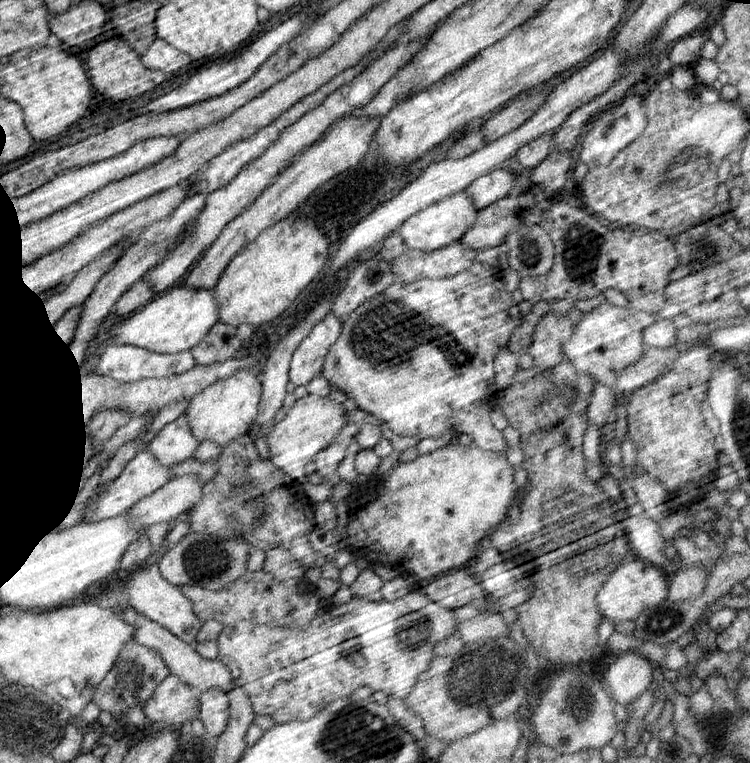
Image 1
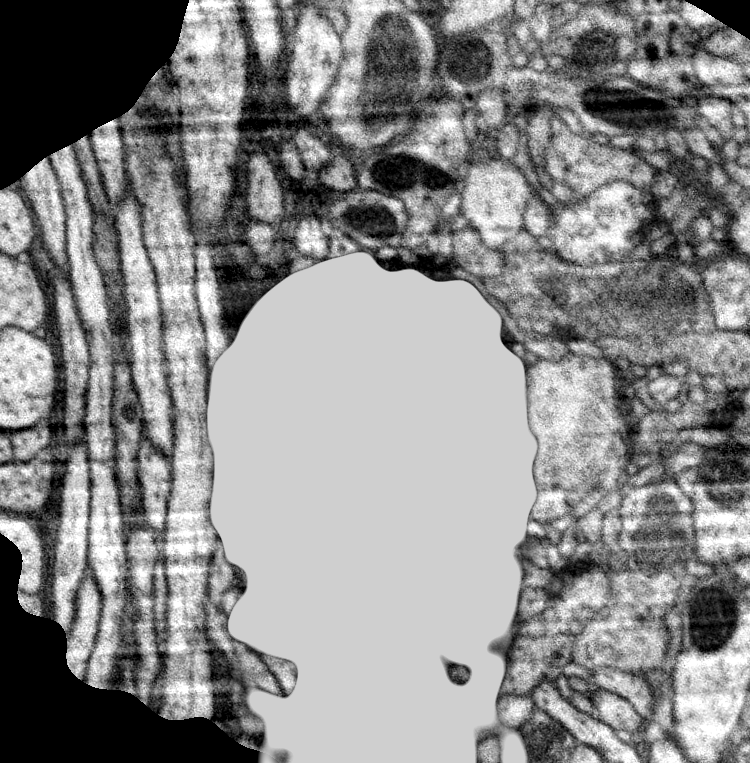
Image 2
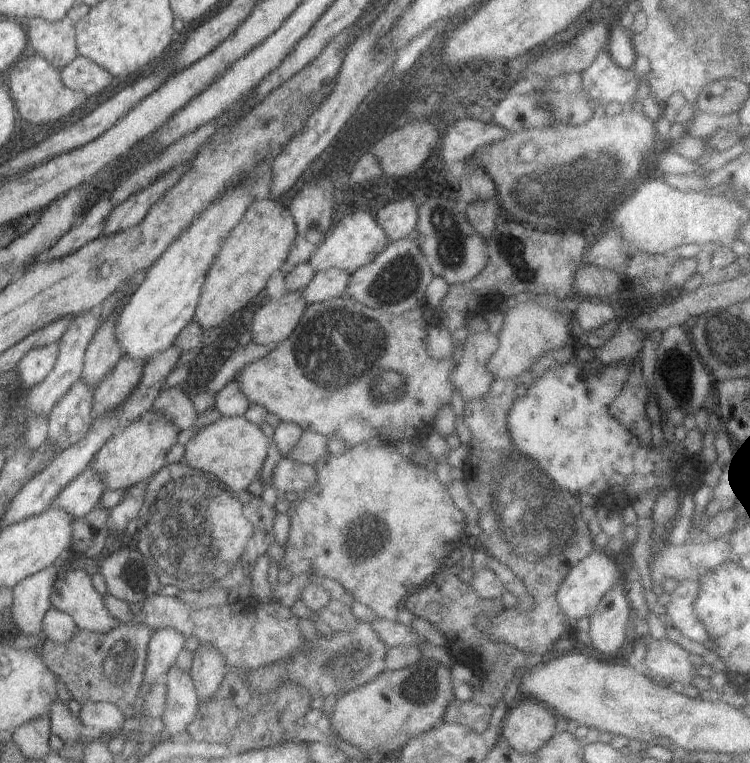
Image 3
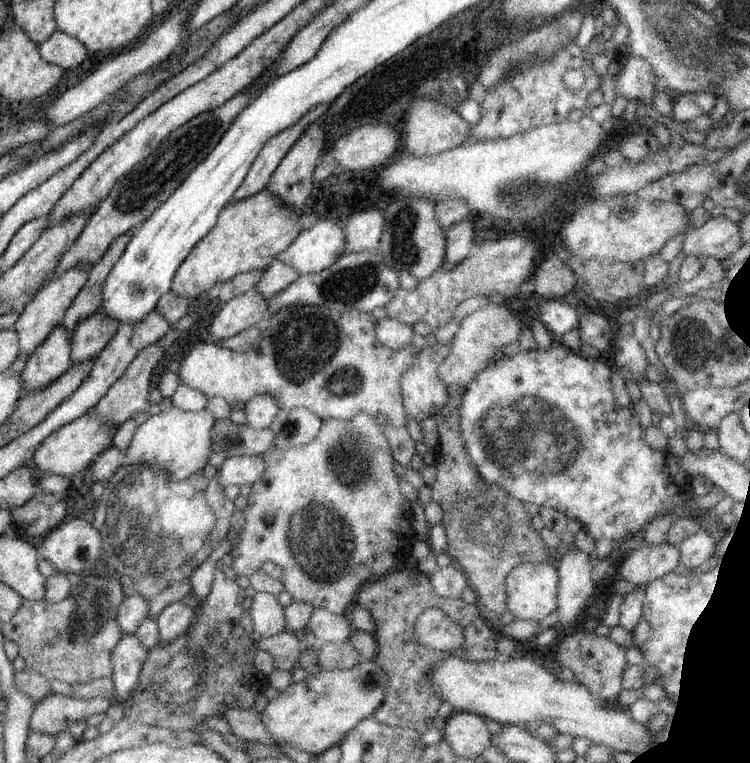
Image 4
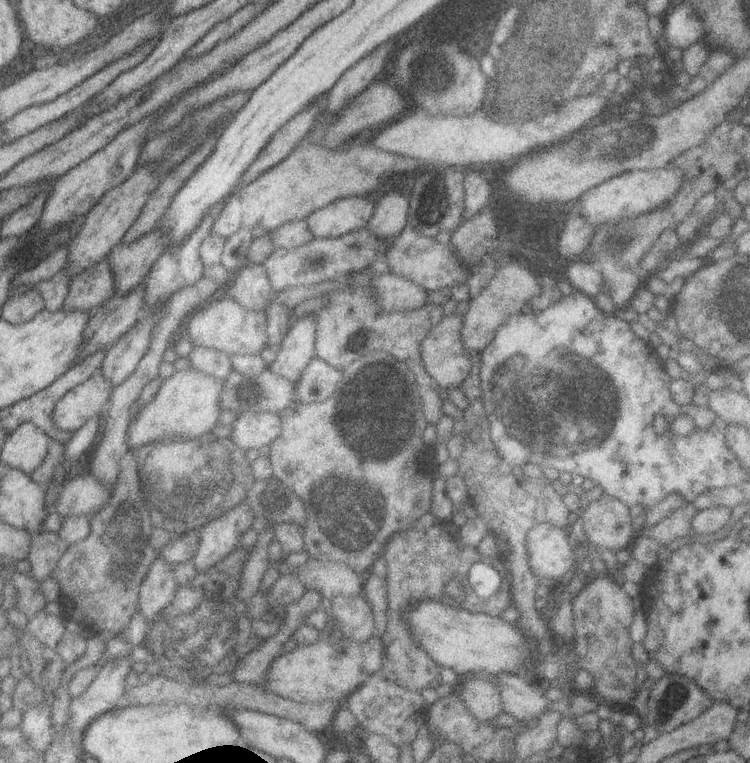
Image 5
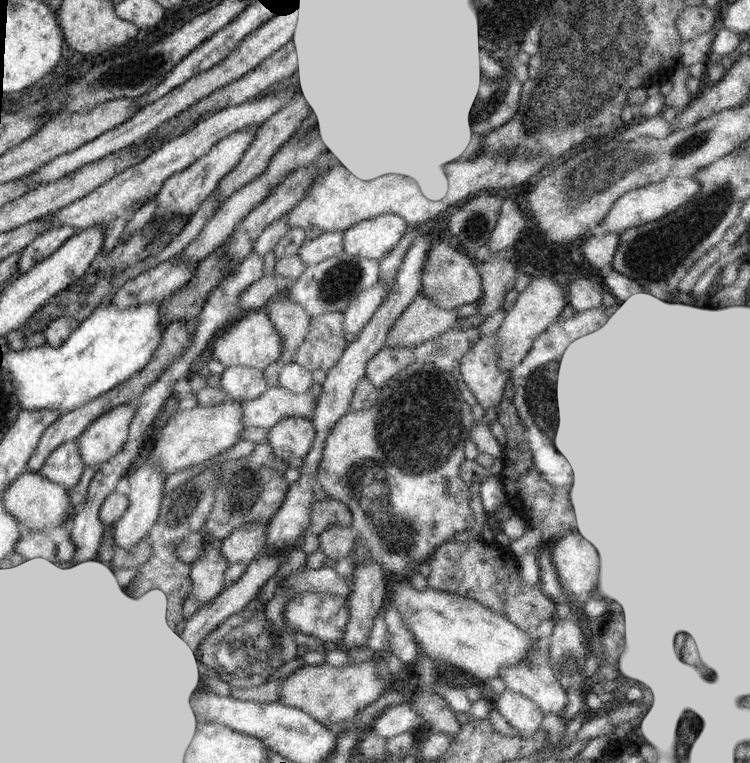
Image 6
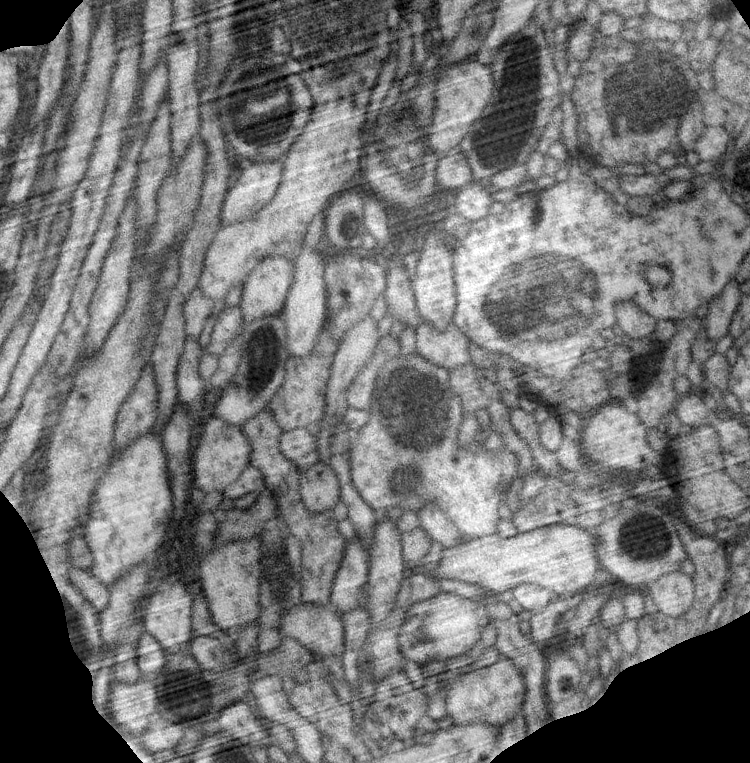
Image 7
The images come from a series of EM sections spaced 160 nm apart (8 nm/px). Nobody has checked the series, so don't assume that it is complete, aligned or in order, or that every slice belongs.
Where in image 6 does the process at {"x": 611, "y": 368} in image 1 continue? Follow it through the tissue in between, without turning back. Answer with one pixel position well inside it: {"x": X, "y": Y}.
{"x": 540, "y": 306}

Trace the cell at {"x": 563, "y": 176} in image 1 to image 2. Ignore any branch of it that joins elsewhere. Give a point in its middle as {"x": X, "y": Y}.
{"x": 341, "y": 175}

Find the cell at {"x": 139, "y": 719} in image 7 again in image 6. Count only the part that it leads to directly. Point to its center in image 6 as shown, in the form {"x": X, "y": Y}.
{"x": 39, "y": 505}

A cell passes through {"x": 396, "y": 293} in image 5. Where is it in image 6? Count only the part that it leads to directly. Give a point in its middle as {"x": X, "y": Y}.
{"x": 423, "y": 321}

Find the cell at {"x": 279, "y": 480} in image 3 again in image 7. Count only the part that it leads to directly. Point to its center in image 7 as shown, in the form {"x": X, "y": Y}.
{"x": 320, "y": 487}

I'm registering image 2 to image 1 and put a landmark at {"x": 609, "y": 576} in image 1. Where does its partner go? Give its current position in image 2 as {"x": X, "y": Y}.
{"x": 706, "y": 300}

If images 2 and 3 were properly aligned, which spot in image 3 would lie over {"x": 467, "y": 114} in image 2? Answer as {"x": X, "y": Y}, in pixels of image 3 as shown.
{"x": 601, "y": 267}

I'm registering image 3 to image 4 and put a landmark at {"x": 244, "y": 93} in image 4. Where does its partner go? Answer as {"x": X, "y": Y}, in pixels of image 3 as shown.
{"x": 263, "y": 104}

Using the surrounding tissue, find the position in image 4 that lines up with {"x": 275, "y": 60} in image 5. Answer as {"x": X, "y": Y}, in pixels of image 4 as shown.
{"x": 239, "y": 103}

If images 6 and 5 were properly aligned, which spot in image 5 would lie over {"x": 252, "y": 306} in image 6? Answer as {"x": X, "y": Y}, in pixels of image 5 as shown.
{"x": 205, "y": 293}

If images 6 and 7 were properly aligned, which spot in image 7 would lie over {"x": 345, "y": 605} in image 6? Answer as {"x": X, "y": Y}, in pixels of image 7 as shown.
{"x": 468, "y": 597}

